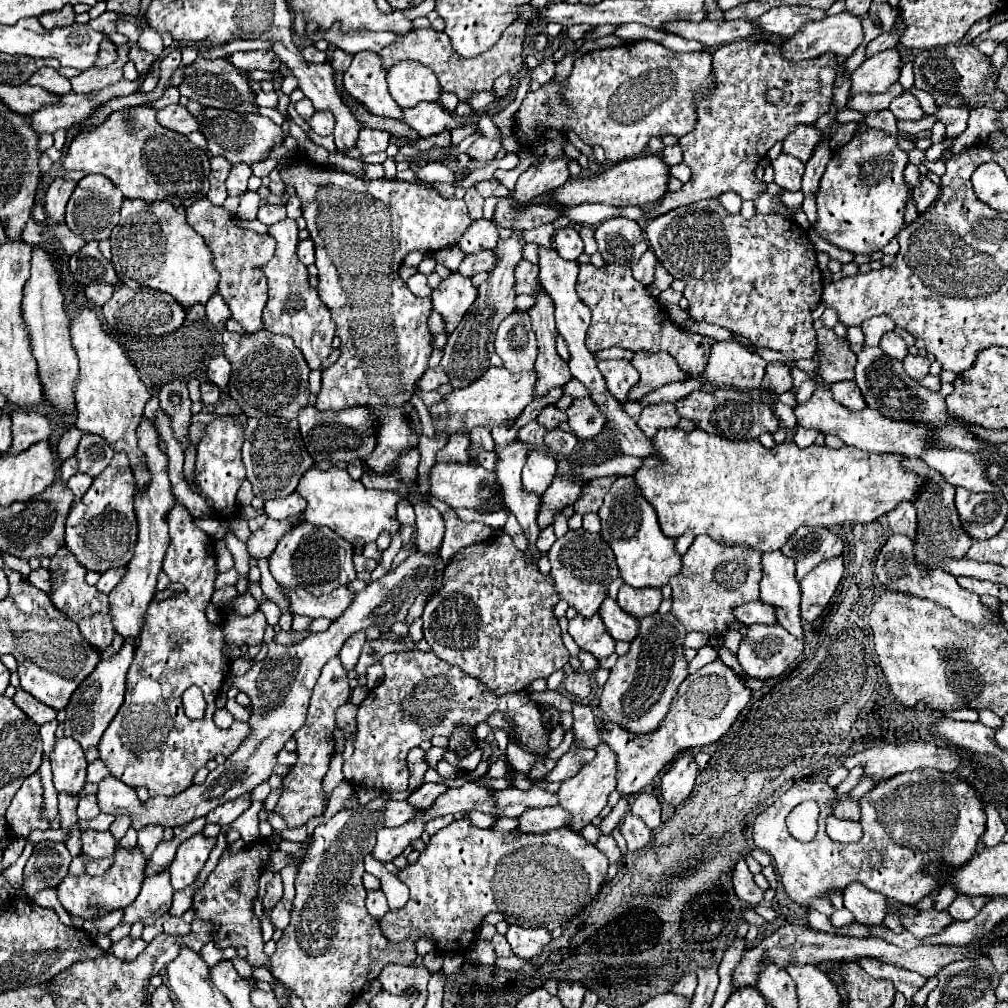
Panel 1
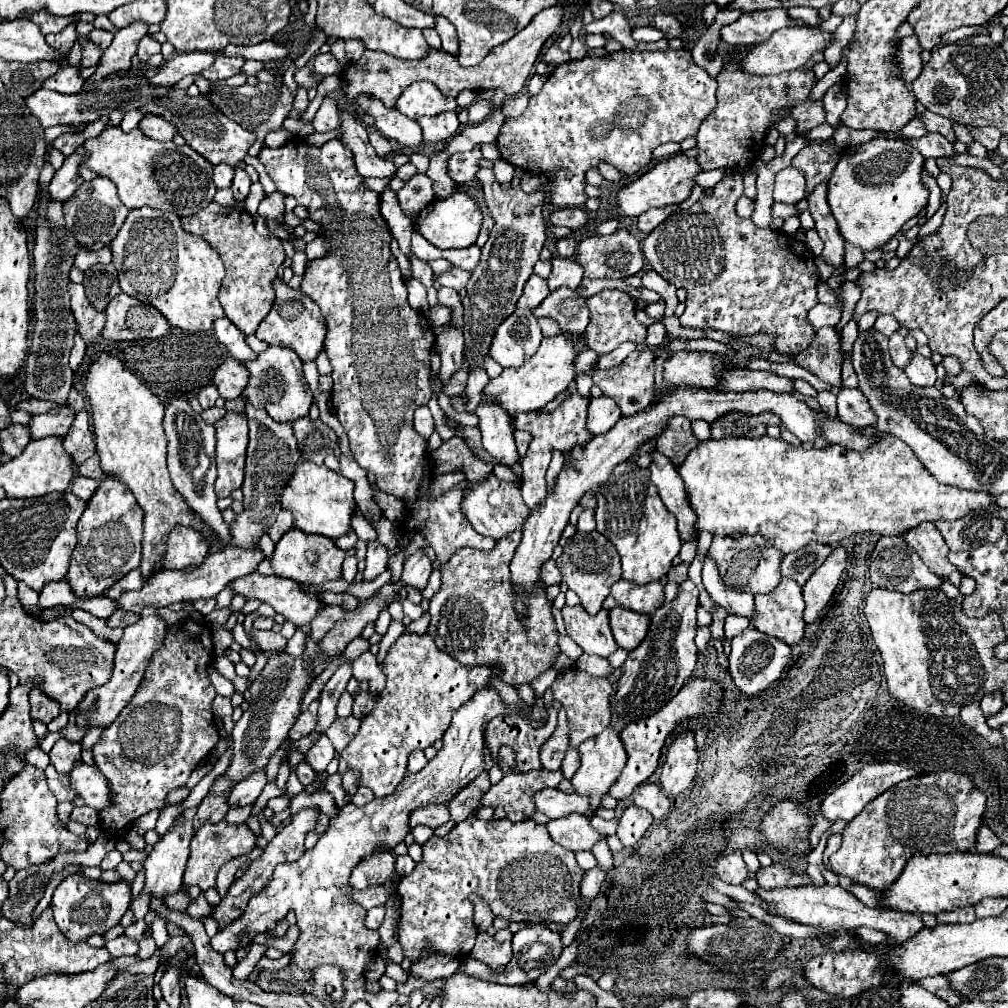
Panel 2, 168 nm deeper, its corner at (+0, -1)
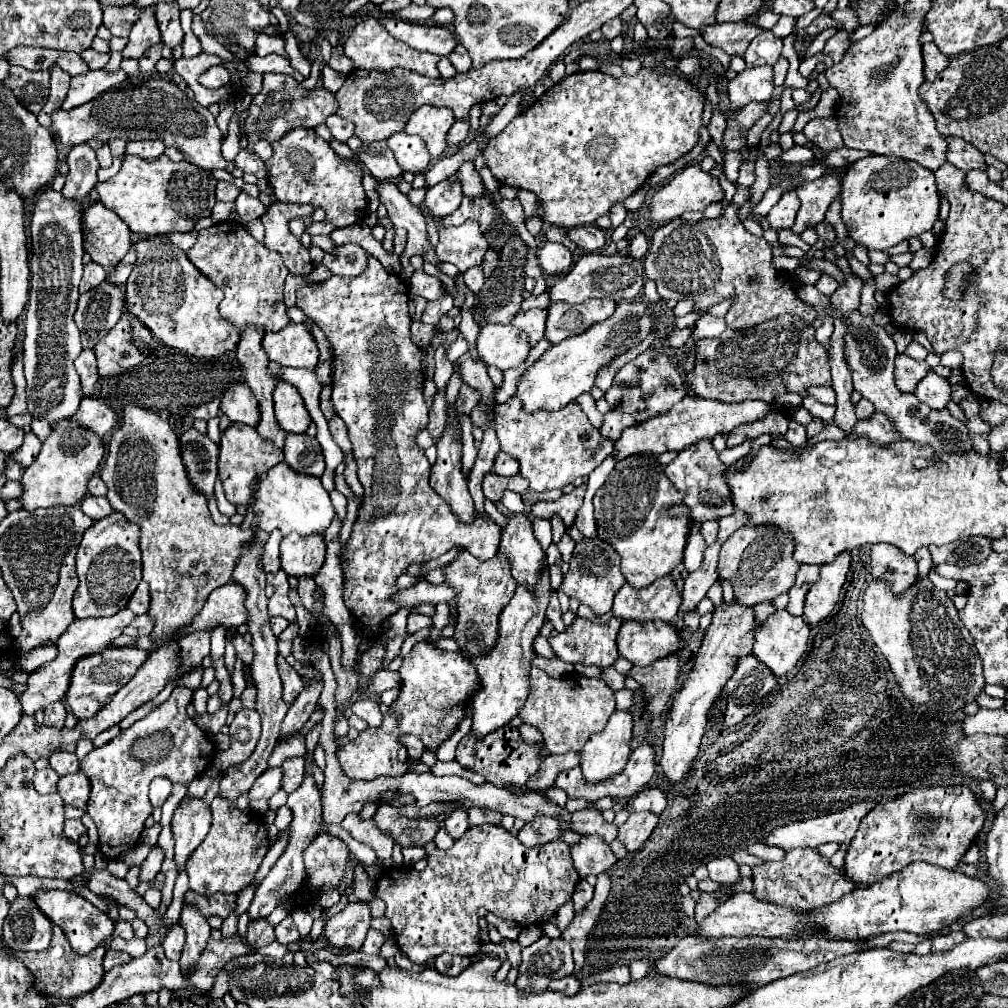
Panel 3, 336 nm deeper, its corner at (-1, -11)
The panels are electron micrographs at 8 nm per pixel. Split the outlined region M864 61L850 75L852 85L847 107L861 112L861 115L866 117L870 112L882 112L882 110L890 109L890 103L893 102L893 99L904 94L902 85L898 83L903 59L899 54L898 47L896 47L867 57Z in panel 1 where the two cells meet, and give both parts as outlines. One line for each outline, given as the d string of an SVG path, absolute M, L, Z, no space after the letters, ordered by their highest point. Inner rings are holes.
M898 47L879 52L864 61L850 75L852 82L850 97L863 91L886 92L893 84L898 83L903 63Z
M900 83L893 84L886 92L881 93L860 92L850 97L847 107L861 112L864 117L870 112L882 112L882 110L890 109L890 103L893 102L893 99L904 94L901 86Z

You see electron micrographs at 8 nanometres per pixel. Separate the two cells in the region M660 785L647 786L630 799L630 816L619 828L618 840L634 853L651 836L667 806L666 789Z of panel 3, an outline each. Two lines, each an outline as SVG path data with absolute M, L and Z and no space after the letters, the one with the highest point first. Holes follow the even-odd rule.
M650 785L634 794L630 799L630 811L651 811L651 813L662 816L667 806L667 794L666 789L663 788L663 791L658 789L661 787L660 785Z
M651 811L631 812L628 820L619 828L618 840L626 846L629 853L634 853L651 836L660 822L660 816Z

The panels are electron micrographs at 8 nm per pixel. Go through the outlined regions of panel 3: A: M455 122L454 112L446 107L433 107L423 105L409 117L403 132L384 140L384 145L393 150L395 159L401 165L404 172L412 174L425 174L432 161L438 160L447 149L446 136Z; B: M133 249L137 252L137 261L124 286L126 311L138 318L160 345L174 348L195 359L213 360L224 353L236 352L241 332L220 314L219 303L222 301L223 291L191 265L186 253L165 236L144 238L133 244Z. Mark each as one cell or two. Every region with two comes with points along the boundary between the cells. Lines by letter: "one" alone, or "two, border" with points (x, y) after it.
A: two, border (403, 132), (408, 135), (417, 135), (425, 144), (432, 160)
B: one

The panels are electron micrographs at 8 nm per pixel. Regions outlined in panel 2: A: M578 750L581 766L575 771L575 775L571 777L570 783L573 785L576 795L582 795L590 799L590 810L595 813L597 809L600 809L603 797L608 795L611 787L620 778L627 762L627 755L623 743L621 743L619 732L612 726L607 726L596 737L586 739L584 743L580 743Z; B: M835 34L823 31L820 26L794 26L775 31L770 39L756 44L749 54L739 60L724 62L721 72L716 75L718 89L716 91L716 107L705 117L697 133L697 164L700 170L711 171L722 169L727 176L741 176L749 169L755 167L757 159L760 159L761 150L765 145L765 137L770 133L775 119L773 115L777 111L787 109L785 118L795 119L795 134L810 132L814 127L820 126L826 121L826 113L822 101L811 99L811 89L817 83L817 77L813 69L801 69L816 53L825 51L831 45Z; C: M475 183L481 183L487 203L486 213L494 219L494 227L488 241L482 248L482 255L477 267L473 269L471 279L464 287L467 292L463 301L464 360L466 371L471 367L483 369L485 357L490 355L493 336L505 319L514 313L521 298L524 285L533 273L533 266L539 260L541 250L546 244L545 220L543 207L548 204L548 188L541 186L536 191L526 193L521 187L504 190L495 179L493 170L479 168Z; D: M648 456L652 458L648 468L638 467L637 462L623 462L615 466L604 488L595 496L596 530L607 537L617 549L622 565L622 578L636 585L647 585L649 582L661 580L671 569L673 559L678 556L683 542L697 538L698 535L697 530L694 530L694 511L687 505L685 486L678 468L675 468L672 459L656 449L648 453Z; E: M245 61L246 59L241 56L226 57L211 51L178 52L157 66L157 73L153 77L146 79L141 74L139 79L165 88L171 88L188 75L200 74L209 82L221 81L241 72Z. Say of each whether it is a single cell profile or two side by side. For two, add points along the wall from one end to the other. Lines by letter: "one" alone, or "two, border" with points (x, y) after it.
A: one
B: two, border (742, 62), (742, 66), (747, 71), (755, 74), (772, 74), (800, 68)
C: one
D: two, border (648, 468), (650, 481), (656, 487), (664, 506), (675, 519), (676, 529), (683, 541)
E: two, border (219, 53), (208, 68), (199, 73)

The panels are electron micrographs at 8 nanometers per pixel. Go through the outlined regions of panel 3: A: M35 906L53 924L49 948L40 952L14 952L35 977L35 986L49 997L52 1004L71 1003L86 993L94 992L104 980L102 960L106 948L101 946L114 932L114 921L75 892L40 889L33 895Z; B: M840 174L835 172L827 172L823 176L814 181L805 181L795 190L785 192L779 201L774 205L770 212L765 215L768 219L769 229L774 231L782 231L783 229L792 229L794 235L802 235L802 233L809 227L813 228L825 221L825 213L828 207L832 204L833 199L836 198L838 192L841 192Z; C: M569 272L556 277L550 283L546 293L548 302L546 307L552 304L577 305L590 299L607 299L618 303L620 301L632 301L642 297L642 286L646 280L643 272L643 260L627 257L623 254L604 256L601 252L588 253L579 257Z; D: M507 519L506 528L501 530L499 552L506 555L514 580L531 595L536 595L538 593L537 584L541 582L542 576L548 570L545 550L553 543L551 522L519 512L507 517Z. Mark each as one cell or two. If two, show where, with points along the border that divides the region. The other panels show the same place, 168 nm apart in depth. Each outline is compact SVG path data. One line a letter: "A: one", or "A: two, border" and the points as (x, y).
A: two, border (53, 925), (55, 924), (60, 929), (70, 947), (80, 954), (85, 954), (100, 946)
B: two, border (795, 190), (794, 192), (800, 204), (791, 228)
C: one
D: two, border (529, 516), (528, 519), (532, 527), (533, 536), (544, 550)

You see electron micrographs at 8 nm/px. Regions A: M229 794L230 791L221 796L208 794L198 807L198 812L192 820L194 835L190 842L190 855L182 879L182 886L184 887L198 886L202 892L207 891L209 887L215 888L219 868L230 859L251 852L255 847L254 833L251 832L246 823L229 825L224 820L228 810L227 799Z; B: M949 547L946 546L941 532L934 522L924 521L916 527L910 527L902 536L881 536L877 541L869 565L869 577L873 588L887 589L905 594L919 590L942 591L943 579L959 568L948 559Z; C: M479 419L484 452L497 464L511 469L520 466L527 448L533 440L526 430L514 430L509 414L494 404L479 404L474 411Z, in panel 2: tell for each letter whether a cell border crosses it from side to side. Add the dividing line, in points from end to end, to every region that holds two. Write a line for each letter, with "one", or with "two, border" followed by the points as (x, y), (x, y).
A: two, border (223, 820), (218, 820), (214, 823), (204, 821), (194, 830)
B: two, border (902, 535), (904, 541), (922, 561), (940, 577)
C: two, border (514, 430), (513, 437), (516, 450), (522, 457)

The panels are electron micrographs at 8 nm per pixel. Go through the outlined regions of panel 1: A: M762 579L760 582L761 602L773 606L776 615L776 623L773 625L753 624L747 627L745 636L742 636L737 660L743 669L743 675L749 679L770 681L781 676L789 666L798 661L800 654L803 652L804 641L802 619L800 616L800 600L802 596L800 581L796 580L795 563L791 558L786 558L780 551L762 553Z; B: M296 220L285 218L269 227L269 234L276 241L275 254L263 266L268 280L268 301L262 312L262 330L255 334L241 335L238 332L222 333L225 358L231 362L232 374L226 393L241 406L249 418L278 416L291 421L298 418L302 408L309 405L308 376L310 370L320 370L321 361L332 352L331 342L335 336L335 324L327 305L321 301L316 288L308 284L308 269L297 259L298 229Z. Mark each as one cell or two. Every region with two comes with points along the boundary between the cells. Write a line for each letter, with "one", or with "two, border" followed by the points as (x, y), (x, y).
A: two, border (776, 623), (782, 625), (801, 640)
B: two, border (262, 329), (288, 335), (301, 352), (306, 365), (310, 369)

